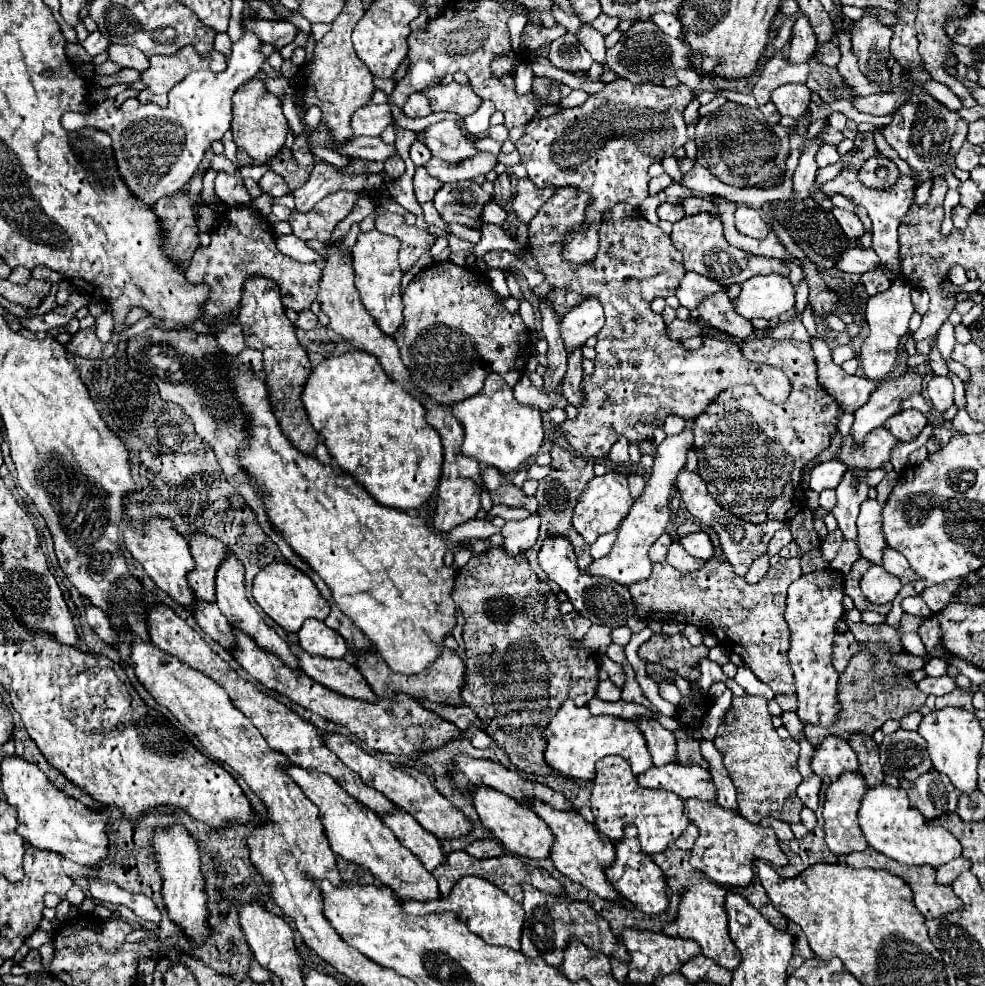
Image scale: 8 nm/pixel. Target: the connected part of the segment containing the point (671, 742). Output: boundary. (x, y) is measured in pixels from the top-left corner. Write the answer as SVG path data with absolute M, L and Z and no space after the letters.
M649 716L635 718L635 724L637 724L637 728L641 730L641 734L647 740L647 748L649 748L649 752L653 756L653 764L655 766L677 762L677 758L675 758L675 736L673 736L673 732L665 730L661 724L657 724Z

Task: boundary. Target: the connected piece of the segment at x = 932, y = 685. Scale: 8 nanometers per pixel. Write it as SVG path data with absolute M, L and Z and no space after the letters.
M939 676L939 678L923 678L921 682L917 682L917 688L923 690L925 694L935 694L935 696L943 696L949 694L955 688L955 680L951 676Z

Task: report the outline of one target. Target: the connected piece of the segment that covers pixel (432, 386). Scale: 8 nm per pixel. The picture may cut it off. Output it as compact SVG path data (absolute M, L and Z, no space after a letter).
M433 262L411 280L403 292L403 306L405 320L393 334L393 340L397 342L401 360L411 374L411 382L423 388L423 392L437 404L451 406L477 394L491 372L497 372L507 384L511 384L511 388L523 376L525 364L531 356L529 330L519 314L509 314L505 310L481 272L465 270L453 262Z

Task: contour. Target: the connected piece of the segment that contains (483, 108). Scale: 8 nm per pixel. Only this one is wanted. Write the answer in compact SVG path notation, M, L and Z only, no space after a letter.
M483 100L477 112L473 112L473 114L463 118L467 132L471 132L471 134L485 132L489 128L489 118L491 118L493 112L495 112L495 106L491 104L491 100Z

